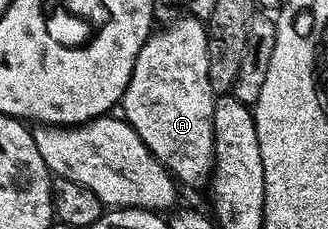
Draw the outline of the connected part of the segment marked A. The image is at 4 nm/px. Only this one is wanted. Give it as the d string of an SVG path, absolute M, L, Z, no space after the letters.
M178 18L167 28L151 31L134 63L132 78L120 101L121 115L140 134L150 151L175 181L207 183L214 166L214 102L216 94L208 78L208 28L198 18Z

